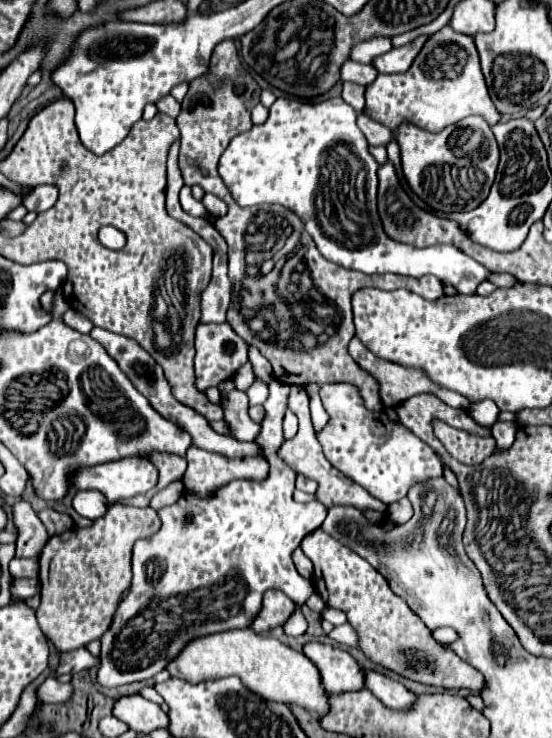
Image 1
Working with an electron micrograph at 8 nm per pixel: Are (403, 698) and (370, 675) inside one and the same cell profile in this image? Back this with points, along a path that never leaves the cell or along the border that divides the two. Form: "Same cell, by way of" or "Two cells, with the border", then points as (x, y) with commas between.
Same cell, by way of (389, 685)

